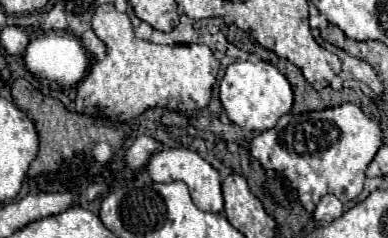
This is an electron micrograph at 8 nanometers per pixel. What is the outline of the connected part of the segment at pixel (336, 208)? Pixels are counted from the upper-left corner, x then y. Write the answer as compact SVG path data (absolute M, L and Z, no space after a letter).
M327 194L319 200L315 212L313 212L313 218L317 222L333 222L335 218L339 218L343 214L343 204L333 196L333 194Z

